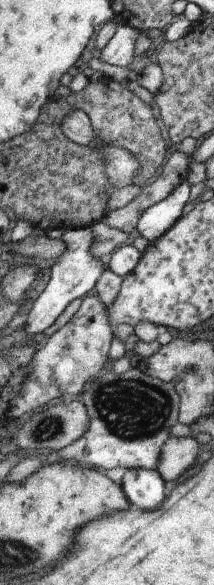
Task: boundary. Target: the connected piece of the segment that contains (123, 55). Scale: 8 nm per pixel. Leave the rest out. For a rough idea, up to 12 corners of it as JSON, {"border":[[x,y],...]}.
{"border":[[116,22],[102,49],[103,62],[130,66],[140,30]]}

